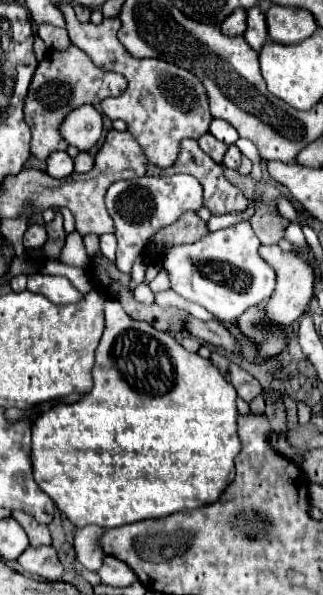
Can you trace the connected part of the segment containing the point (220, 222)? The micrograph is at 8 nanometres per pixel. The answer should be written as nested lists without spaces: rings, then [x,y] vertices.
[[[250,200],[250,203],[242,212],[232,212],[224,215],[214,215],[207,221],[208,230],[215,232],[220,229],[224,229],[233,225],[236,225],[242,221],[249,221],[254,214],[254,202]]]

